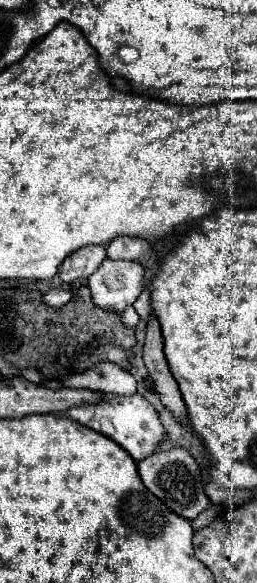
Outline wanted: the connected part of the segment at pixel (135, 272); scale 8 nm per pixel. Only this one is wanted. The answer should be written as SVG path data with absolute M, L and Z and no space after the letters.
M106 259L96 273L88 277L88 287L92 293L92 303L108 309L108 311L124 311L128 305L136 301L136 297L144 289L144 267L132 261L112 261Z

